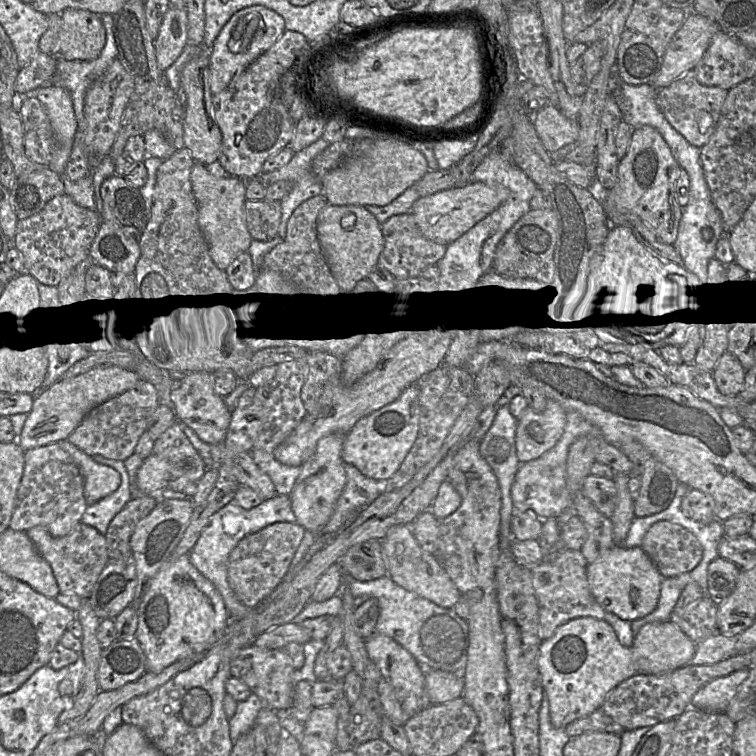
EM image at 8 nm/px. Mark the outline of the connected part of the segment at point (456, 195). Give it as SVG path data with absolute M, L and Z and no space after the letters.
M470 181L464 186L419 197L413 203L410 213L427 239L447 246L493 212L507 197L508 191L504 187L490 187L482 182Z

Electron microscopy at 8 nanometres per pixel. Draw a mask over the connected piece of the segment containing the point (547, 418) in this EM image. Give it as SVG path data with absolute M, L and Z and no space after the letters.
M552 399L546 408L537 412L527 407L518 419L516 453L521 464L537 459L549 451L561 438L566 425L567 412Z

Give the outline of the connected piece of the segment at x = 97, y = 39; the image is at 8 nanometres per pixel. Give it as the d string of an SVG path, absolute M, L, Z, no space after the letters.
M67 8L60 13L62 25L50 51L56 59L96 59L106 41L100 15L84 9Z

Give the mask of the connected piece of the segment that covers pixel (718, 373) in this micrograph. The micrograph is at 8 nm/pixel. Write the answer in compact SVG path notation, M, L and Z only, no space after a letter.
M724 350L712 371L718 390L724 395L738 395L743 388L745 369L738 358Z

